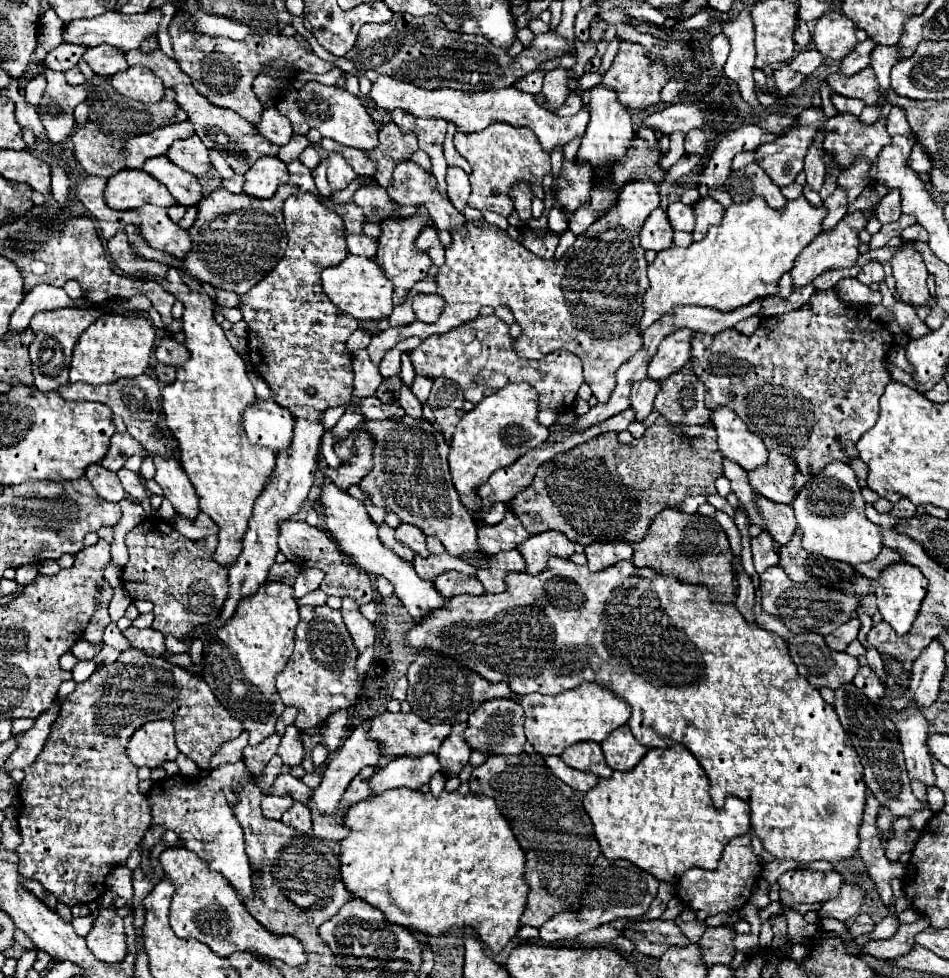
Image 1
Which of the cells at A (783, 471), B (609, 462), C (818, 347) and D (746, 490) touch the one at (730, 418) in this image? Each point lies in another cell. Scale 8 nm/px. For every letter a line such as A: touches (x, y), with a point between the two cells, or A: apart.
A: touches (762, 463)
B: touches (716, 439)
C: touches (744, 422)
D: touches (736, 463)

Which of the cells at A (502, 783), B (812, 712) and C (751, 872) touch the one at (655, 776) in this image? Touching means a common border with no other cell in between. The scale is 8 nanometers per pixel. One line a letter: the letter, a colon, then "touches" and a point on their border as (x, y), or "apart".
A: touches (592, 826)
B: touches (708, 781)
C: touches (717, 862)

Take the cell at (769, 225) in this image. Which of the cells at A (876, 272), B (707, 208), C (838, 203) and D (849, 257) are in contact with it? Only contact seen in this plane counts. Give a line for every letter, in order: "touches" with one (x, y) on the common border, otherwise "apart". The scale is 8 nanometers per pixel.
A: apart
B: touches (711, 226)
C: touches (824, 217)
D: touches (803, 248)

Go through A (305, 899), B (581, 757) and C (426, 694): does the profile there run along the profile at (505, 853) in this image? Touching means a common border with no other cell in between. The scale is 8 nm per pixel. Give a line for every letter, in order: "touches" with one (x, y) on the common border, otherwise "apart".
A: touches (342, 879)
B: apart
C: apart

